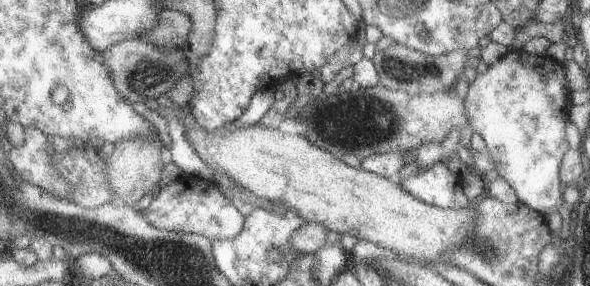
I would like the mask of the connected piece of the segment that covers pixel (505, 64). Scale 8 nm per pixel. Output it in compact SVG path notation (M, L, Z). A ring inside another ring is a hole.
M518 46L507 51L494 65L489 65L485 73L478 75L464 100L468 123L473 132L485 140L499 176L513 187L518 202L543 215L547 211L557 211L559 205L565 205L559 169L565 153L569 151L565 126L572 108L568 104L571 99L569 92L564 62L555 61L546 54L532 55Z

